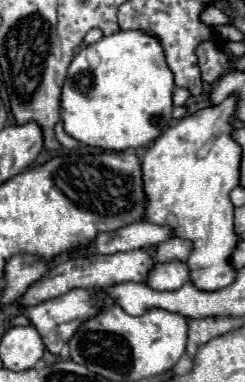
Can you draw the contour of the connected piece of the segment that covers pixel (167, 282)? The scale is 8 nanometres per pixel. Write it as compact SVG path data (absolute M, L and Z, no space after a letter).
M184 262L156 264L146 280L146 284L154 290L178 290L190 280L188 266Z

